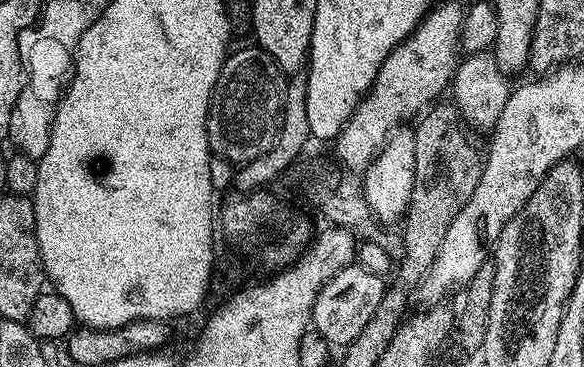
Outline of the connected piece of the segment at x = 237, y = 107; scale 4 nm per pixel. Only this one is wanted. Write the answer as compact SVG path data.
M257 45L227 54L226 64L220 69L220 77L210 95L206 118L211 152L237 165L248 164L268 153L280 133L287 82L276 61Z

